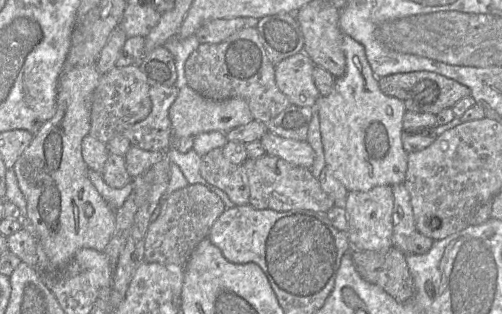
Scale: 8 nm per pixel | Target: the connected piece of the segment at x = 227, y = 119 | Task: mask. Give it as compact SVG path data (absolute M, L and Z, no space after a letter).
M187 84L179 89L177 98L169 109L169 119L172 131L171 147L174 147L173 140L175 141L187 137L193 138L200 133L210 131L226 133L254 120L245 100L241 98L230 98L221 101L207 99L198 94Z

